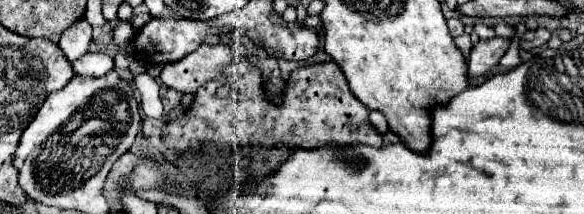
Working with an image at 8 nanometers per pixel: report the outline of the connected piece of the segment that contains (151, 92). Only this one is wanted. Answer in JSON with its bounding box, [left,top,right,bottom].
[132,72,161,104]

